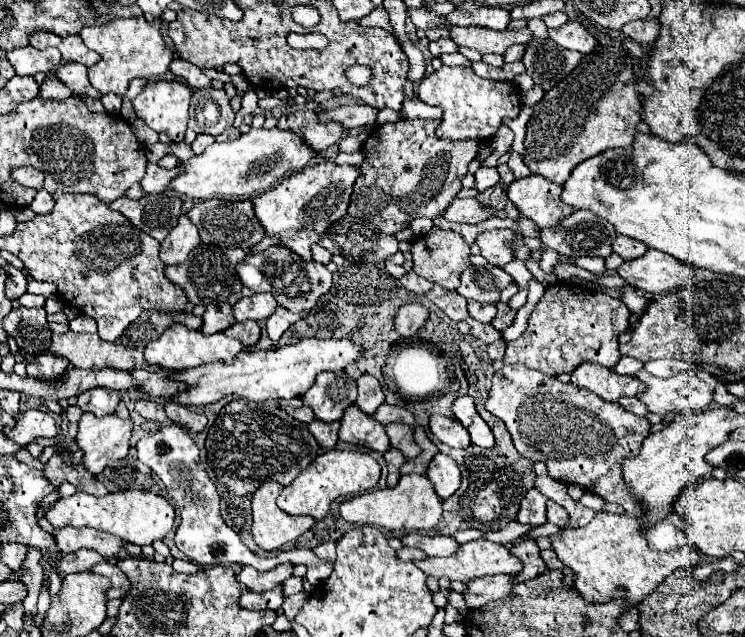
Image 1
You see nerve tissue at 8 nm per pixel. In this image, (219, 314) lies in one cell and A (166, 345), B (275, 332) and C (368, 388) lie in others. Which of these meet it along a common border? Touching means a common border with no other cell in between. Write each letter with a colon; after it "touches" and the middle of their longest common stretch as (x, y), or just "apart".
A: touches (210, 333)
B: apart
C: apart

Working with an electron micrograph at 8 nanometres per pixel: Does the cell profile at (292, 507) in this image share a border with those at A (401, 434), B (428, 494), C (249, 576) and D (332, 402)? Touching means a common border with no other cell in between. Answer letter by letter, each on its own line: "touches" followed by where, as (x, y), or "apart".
A: apart
B: touches (360, 494)
C: apart
D: apart

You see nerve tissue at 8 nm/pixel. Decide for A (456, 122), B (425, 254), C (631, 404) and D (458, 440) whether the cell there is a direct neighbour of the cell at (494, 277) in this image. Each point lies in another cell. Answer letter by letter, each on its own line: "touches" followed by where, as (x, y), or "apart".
A: apart
B: touches (460, 276)
C: apart
D: apart

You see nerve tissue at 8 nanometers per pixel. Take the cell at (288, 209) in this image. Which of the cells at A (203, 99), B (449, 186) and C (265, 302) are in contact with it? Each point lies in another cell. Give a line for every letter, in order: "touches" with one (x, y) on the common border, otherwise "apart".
A: apart
B: touches (352, 188)
C: apart

